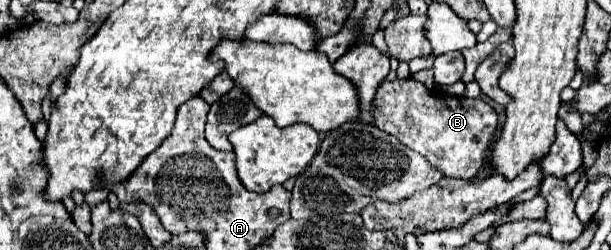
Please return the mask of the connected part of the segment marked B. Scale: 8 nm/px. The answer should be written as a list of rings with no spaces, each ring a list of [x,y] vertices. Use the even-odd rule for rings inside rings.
[[[396,78],[378,88],[374,98],[374,120],[380,130],[394,134],[408,148],[422,154],[446,178],[462,180],[476,178],[478,170],[486,164],[498,128],[498,112],[482,98],[450,98],[440,90],[428,90],[412,78]]]

